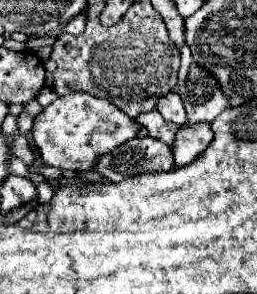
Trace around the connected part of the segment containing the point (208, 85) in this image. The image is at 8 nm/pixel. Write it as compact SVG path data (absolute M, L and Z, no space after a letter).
M192 64L186 84L178 88L186 108L186 122L180 128L192 128L196 124L212 124L212 120L228 108L228 100L220 92L220 86L204 68Z

